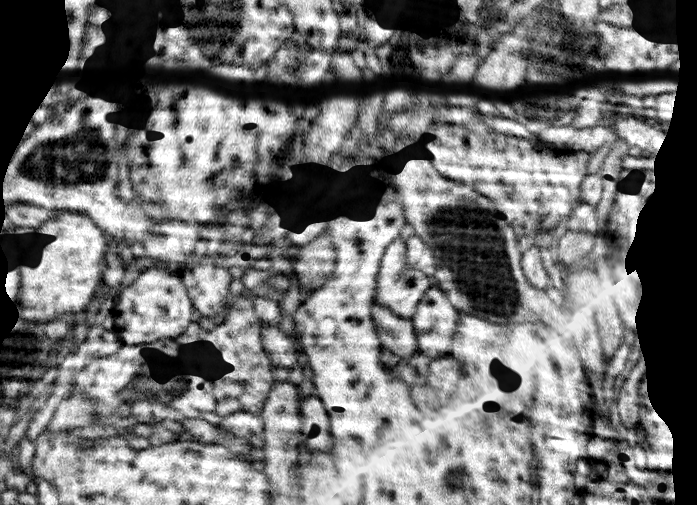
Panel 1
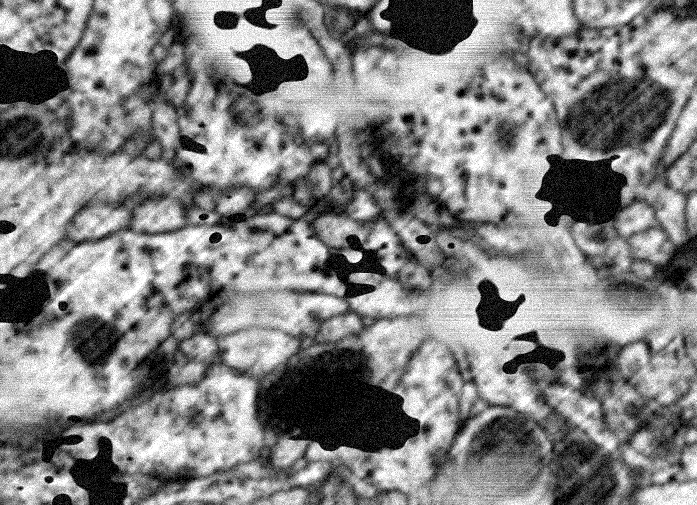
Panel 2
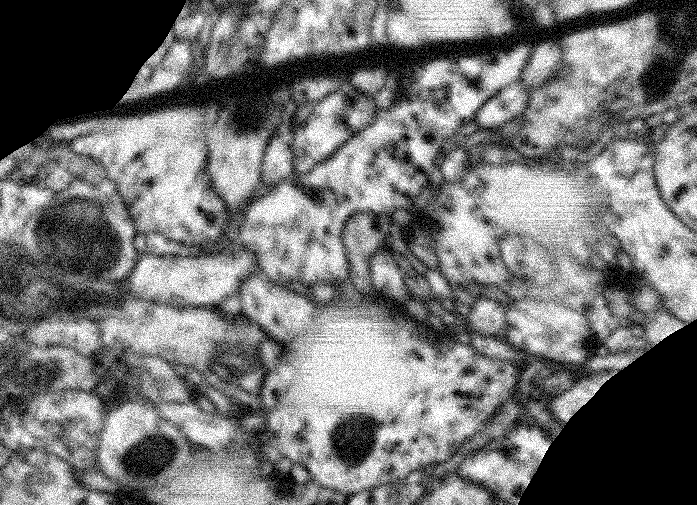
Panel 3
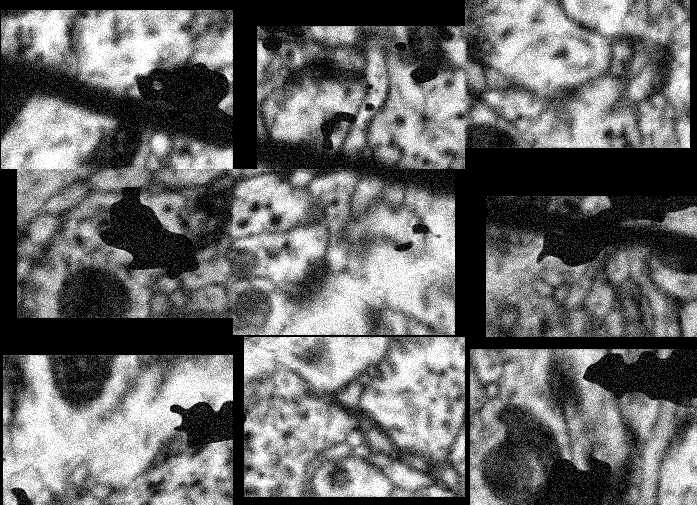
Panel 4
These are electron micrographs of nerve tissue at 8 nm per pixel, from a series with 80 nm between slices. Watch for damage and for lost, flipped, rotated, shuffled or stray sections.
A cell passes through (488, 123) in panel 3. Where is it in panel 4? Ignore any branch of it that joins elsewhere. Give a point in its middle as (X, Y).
(129, 178)

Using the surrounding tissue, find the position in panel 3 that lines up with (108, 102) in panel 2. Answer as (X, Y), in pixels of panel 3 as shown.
(599, 158)

